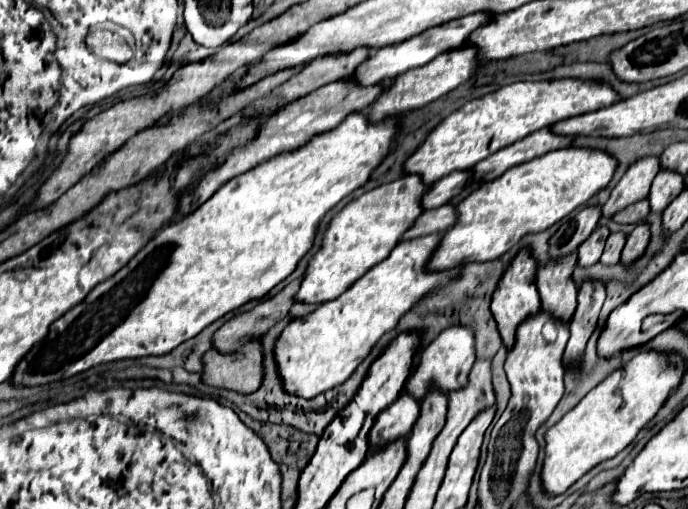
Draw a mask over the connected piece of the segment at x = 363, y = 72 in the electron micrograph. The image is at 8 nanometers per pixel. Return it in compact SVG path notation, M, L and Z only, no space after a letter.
M470 14L468 18L458 18L456 22L446 22L444 26L436 26L436 30L426 30L424 34L418 34L416 38L408 38L408 42L400 42L400 46L386 46L384 50L376 50L370 54L370 58L366 62L362 62L356 68L356 82L362 86L370 86L370 84L378 84L382 80L392 80L400 74L404 74L406 70L412 68L420 68L428 62L432 62L436 56L448 52L448 50L456 50L460 46L464 46L470 38L470 34L474 30L478 30L480 26L486 26L492 20L492 14Z

